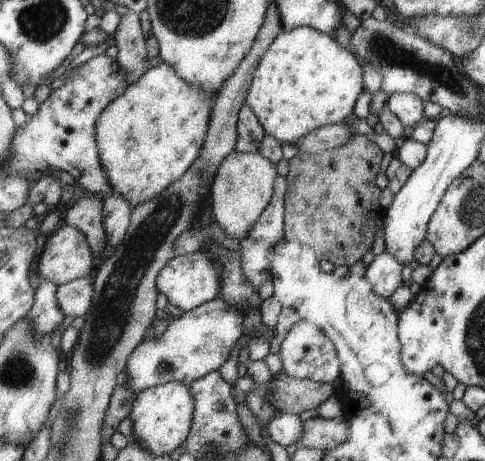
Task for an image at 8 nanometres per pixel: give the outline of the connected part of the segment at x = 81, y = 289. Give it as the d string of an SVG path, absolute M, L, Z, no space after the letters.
M90 275L61 284L58 286L57 293L59 309L69 317L86 316L93 303L94 295L93 281Z

